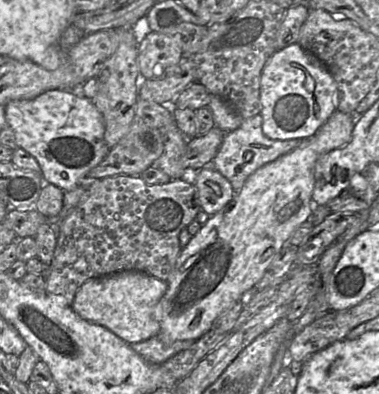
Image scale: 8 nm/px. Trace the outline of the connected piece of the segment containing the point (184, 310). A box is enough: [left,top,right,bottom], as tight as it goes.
[154,111,355,342]

